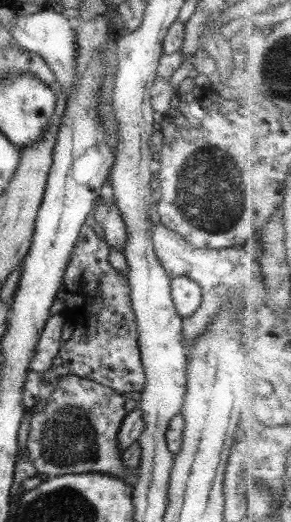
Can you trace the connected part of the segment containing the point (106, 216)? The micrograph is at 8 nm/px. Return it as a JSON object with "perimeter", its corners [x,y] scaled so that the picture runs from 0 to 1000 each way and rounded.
{"perimeter":[[[330,389],[330,397],[320,398],[316,410],[326,425],[351,437],[357,462],[378,473],[405,475],[416,485],[423,485],[423,469],[433,462],[433,444],[423,420],[416,418],[409,404],[399,400],[399,395],[392,391]]]}

